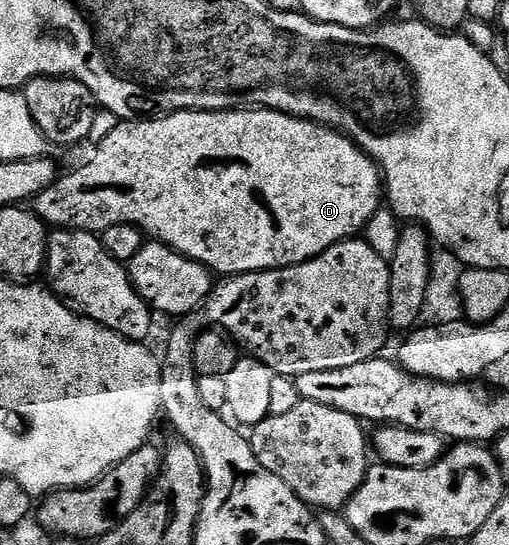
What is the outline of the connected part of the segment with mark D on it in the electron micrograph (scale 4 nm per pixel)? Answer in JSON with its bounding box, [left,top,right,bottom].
[33,106,385,277]

